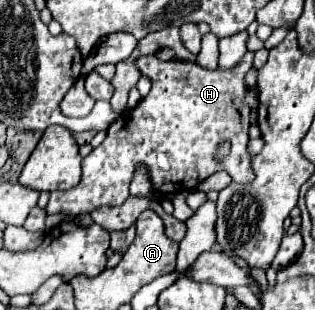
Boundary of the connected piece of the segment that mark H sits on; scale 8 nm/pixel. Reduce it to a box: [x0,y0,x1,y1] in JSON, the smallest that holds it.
[47,52,255,220]

